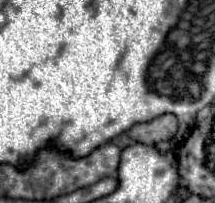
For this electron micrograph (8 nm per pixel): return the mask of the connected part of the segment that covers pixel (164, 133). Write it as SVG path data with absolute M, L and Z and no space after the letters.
M163 114L163 116L155 118L155 120L151 120L151 122L135 124L129 130L129 136L135 142L141 142L141 144L157 144L161 140L171 140L177 134L177 128L179 128L177 116Z

